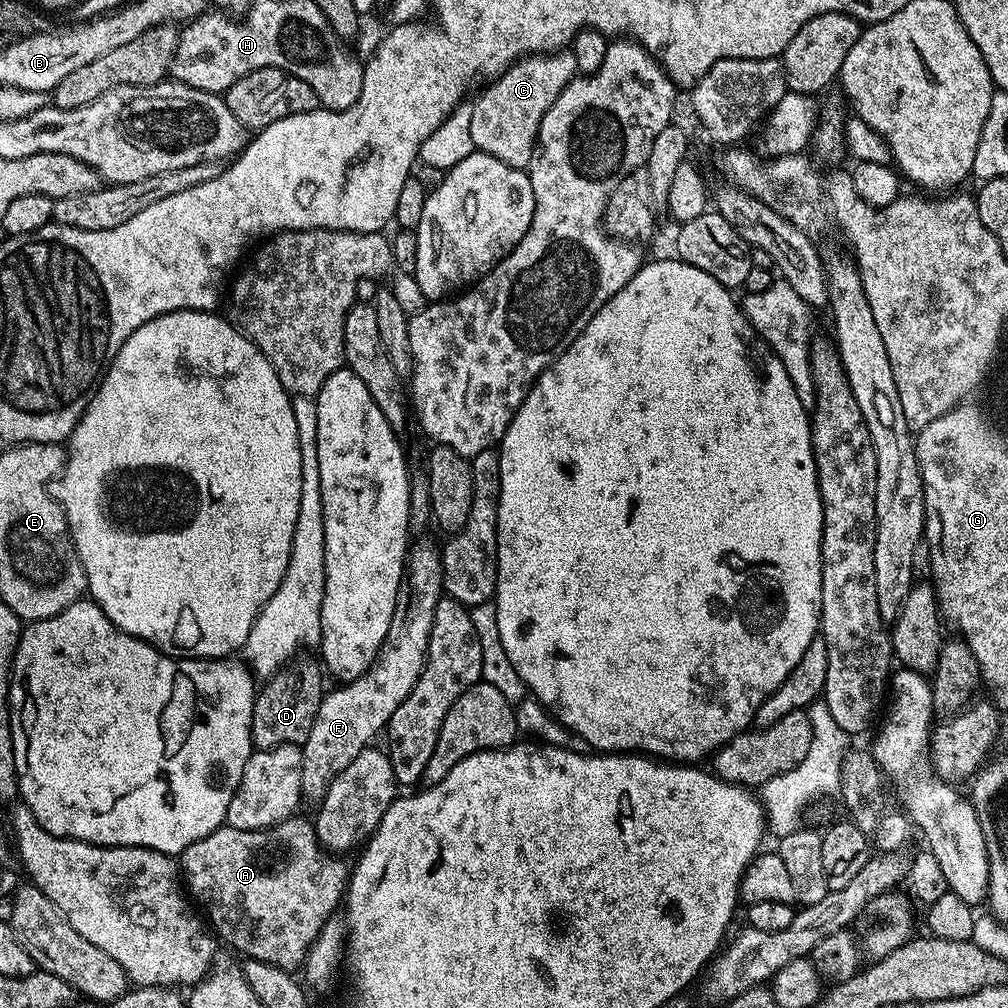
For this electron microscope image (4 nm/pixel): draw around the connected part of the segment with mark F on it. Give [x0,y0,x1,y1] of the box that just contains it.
[301,540,444,802]

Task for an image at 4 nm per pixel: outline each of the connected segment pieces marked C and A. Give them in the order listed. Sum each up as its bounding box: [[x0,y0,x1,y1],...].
[[468,50,577,169],[178,818,350,973]]

